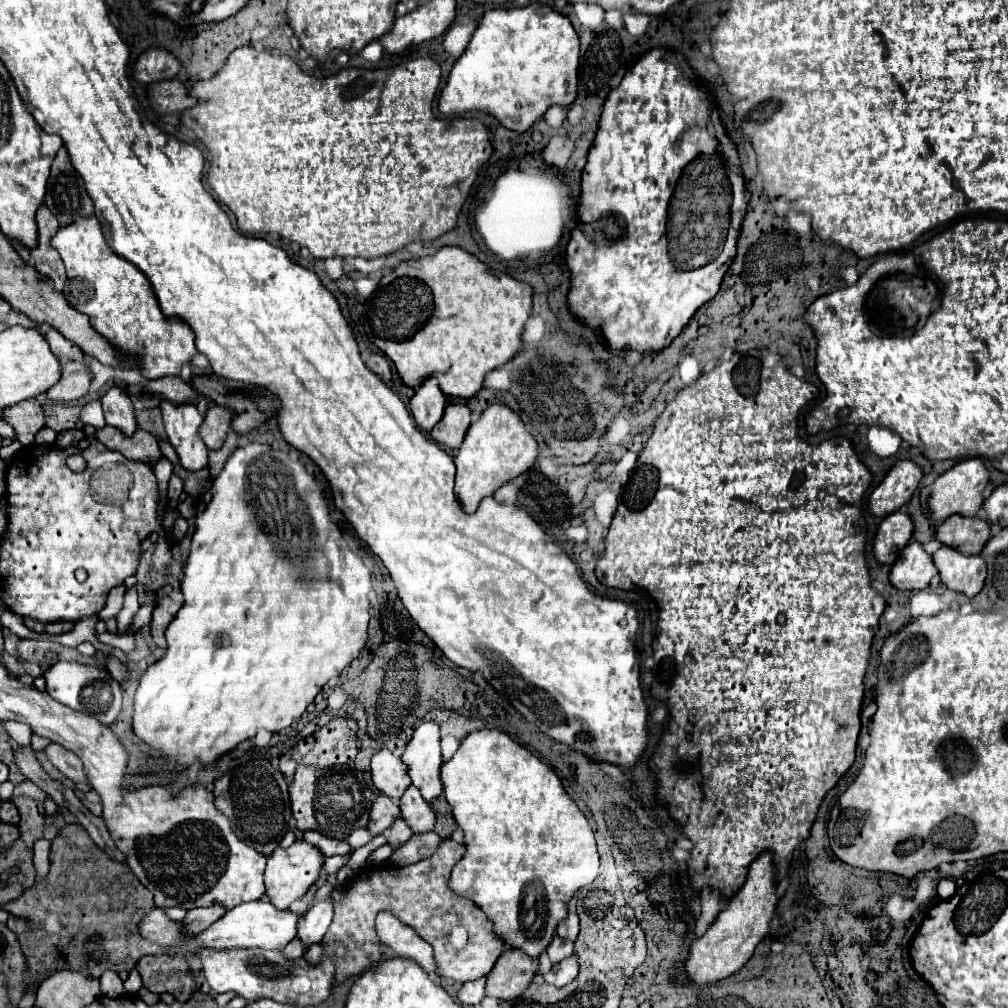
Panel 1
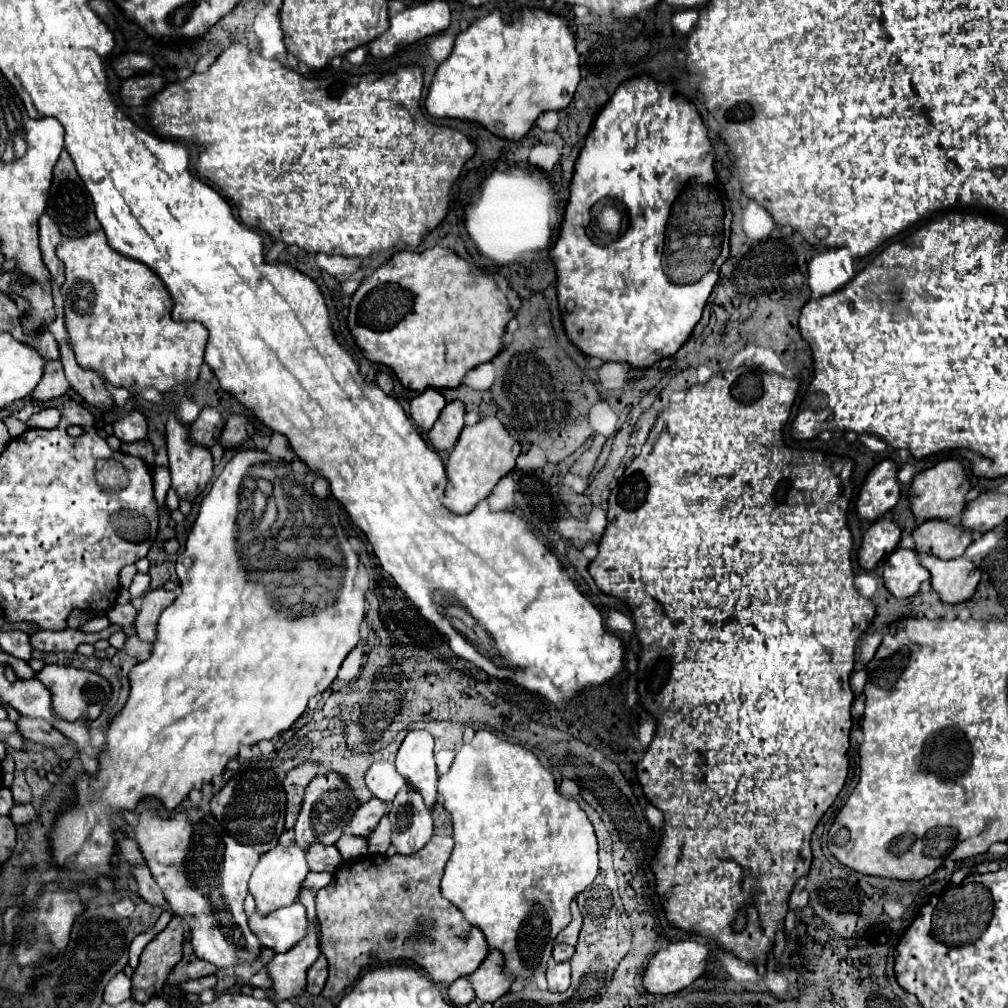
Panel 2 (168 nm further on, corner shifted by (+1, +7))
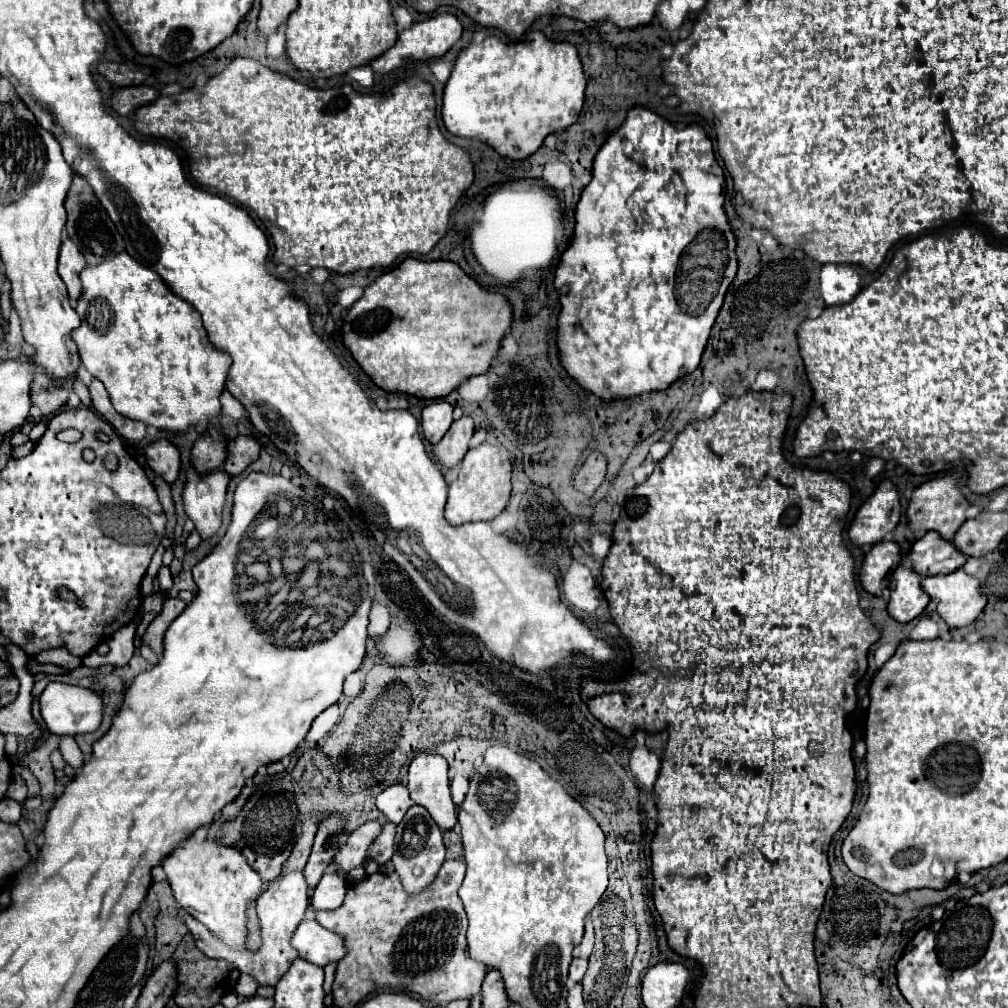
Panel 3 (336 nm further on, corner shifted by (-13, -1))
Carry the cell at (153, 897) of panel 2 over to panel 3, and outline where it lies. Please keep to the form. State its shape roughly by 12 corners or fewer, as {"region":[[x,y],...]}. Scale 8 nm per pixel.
{"region":[[286,871],[258,897],[258,953],[222,947],[186,911],[204,955],[275,987],[298,957],[294,927],[308,907],[304,871]]}

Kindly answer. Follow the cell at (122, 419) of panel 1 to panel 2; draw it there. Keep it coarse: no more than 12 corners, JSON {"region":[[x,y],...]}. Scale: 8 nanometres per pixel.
{"region":[[138,409],[114,421],[114,435],[122,443],[148,437],[148,423]]}

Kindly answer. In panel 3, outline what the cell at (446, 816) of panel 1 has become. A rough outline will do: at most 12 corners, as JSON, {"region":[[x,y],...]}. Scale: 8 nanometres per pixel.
{"region":[[444,831],[446,859],[462,857],[462,839]]}

